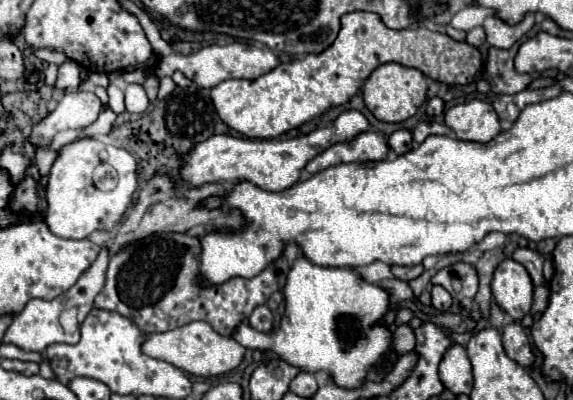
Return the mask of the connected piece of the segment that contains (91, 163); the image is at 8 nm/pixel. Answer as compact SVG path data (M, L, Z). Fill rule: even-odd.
M78 139L64 145L58 151L58 157L52 163L48 184L45 189L47 209L42 211L44 223L48 229L64 239L86 239L94 231L112 231L128 211L138 191L138 167L140 161L136 155L122 147L106 145L94 139ZM98 163L110 163L118 171L118 187L114 191L100 191L92 183L92 171Z

